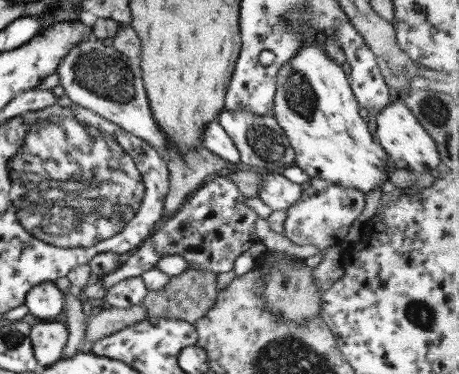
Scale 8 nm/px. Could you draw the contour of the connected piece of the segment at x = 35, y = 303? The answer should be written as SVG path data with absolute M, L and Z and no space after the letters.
M45 281L27 291L23 304L27 314L41 320L52 320L63 310L63 293L55 287L53 281Z

